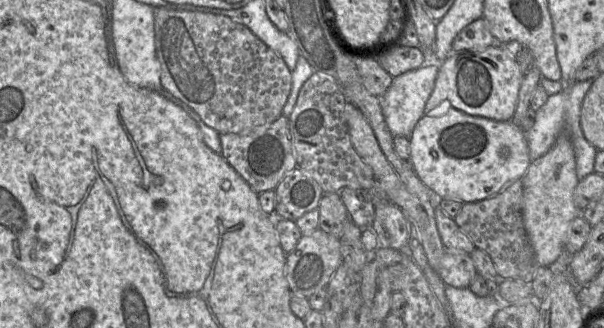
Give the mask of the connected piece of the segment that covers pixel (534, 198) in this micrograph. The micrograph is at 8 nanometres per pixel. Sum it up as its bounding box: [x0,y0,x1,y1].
[522,130,580,266]

